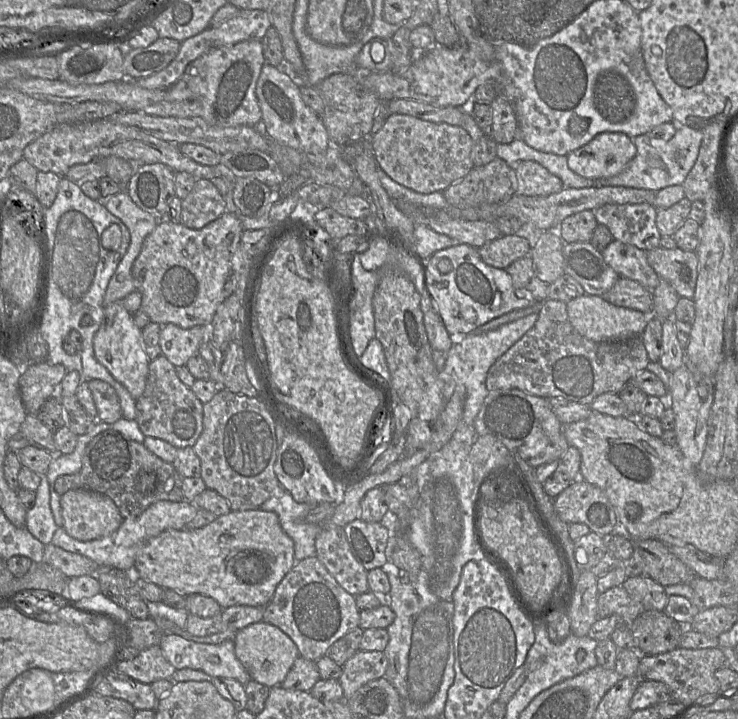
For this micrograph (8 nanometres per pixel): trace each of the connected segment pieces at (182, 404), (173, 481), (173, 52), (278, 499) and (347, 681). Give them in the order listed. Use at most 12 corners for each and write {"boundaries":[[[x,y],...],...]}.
{"boundaries":[[[160,355],[136,422],[145,436],[193,447],[203,403]],[[113,429],[86,446],[58,495],[111,498],[123,519],[184,500],[182,477]],[[158,38],[124,57],[125,77],[148,77],[166,68],[181,42]],[[281,485],[259,509],[275,512],[294,542],[296,562],[316,556],[322,525],[305,521],[315,505]],[[358,651],[338,679],[344,699],[384,677],[383,651]]]}

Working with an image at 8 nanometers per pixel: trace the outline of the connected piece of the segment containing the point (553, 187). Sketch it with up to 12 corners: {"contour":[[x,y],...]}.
{"contour":[[534,161],[511,167],[517,195],[549,196],[564,188]]}

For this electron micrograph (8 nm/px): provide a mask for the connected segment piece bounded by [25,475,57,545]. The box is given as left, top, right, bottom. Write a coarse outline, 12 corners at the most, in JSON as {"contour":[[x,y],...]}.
{"contour":[[40,475],[25,527],[43,545],[57,530],[46,475]]}

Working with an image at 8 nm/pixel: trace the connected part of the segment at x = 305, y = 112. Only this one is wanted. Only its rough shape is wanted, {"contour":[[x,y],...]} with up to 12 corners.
{"contour":[[263,65],[256,95],[269,137],[323,154],[321,116],[281,68]]}

